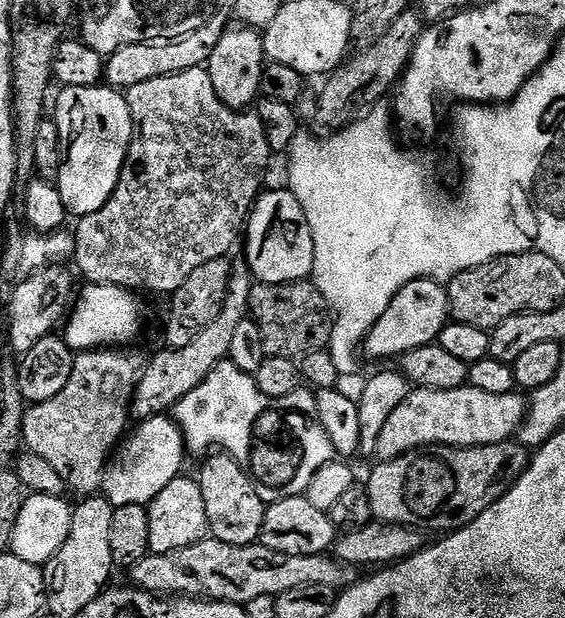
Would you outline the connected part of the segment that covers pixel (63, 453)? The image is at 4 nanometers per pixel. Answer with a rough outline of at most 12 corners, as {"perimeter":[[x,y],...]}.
{"perimeter":[[74,356],[22,442],[90,497],[127,434],[143,360]]}

